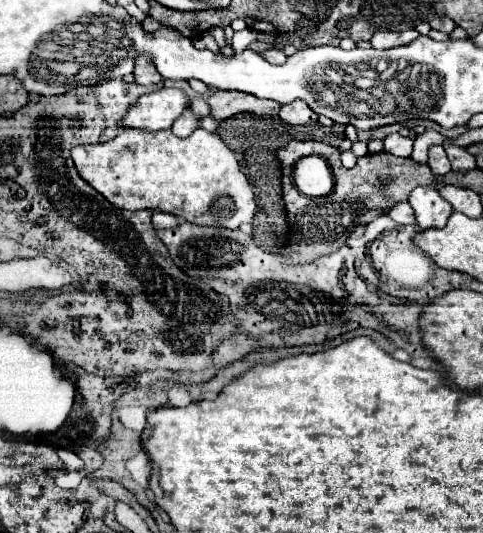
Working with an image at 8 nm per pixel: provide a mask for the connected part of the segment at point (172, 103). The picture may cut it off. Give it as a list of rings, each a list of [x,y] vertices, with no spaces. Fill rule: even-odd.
[[[181,89],[153,91],[151,95],[143,95],[143,99],[137,99],[131,105],[131,111],[127,111],[123,119],[123,125],[147,131],[169,129],[187,109],[189,97],[185,91]]]

